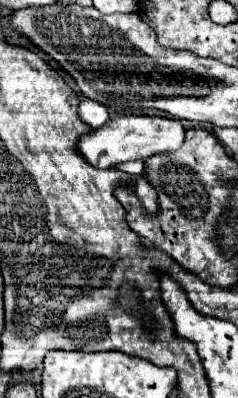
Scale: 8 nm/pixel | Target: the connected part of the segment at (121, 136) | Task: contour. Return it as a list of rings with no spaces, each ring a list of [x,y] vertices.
[[[125,114],[125,116],[109,120],[95,132],[81,138],[79,152],[83,154],[83,158],[87,158],[87,162],[95,164],[97,168],[113,168],[113,166],[129,162],[129,160],[147,160],[155,154],[173,152],[173,150],[181,148],[183,140],[185,140],[185,128],[175,118]]]

